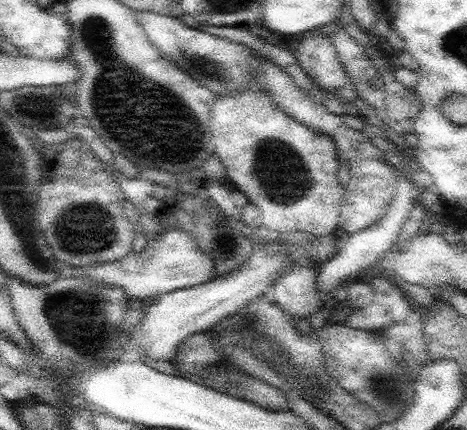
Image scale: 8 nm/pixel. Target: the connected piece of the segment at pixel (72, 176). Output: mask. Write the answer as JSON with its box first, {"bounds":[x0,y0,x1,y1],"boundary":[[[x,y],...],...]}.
{"bounds":[17,124,137,266],"boundary":[[[21,124],[17,128],[31,140],[35,154],[41,160],[39,188],[35,194],[35,216],[43,232],[43,238],[47,240],[57,262],[61,262],[63,266],[95,266],[103,262],[115,262],[127,256],[131,252],[131,240],[135,236],[137,224],[127,220],[123,212],[125,194],[115,174],[93,154],[93,150],[79,136],[71,136],[61,144],[45,144],[31,128],[25,128]]]}

